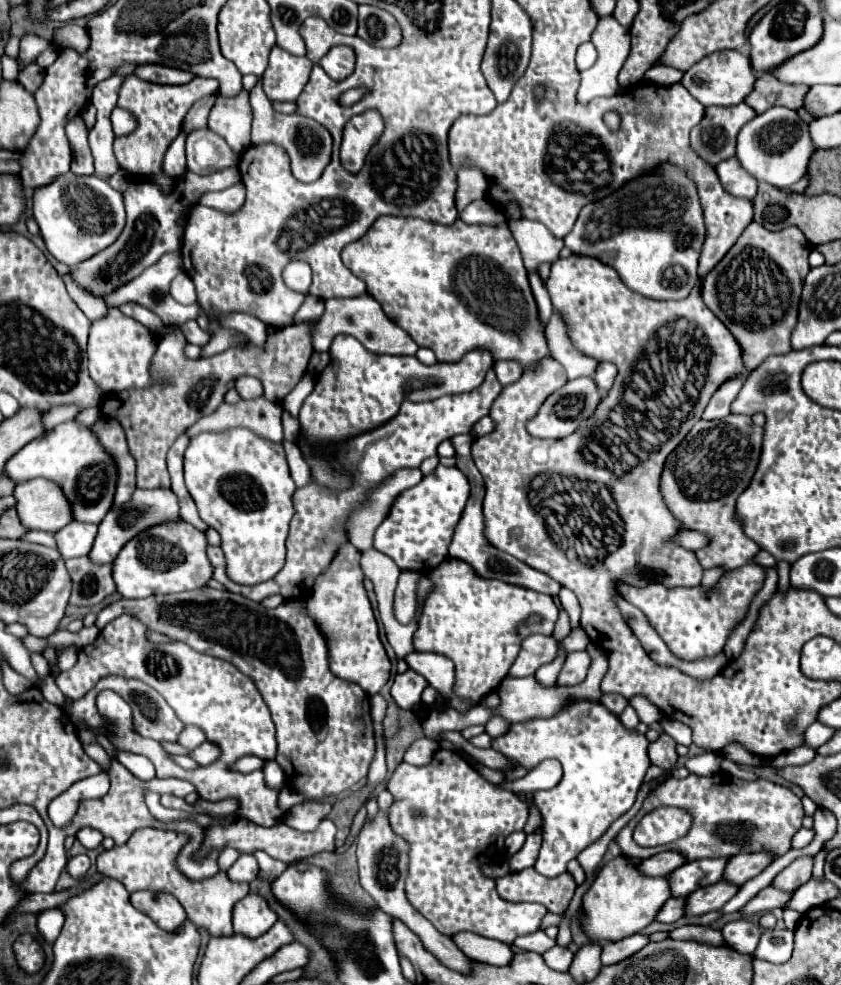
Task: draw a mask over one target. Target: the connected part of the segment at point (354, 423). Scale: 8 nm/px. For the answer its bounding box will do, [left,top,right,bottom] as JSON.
[299,335,493,491]

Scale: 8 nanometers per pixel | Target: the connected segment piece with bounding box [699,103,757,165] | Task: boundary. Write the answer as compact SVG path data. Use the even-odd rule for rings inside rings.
M739 103L739 105L731 105L731 107L719 107L719 105L705 107L705 115L701 119L703 123L699 127L701 149L711 147L715 143L715 153L701 153L701 157L713 165L733 157L737 133L753 117L757 117L757 113L747 103ZM713 131L715 131L715 137L713 137ZM721 133L723 133L723 149L721 149Z

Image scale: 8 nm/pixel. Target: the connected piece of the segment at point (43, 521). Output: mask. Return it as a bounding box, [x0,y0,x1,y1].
[13,479,73,533]

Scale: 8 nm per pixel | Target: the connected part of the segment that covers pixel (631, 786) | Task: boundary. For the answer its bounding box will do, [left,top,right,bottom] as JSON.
[493,699,651,877]

